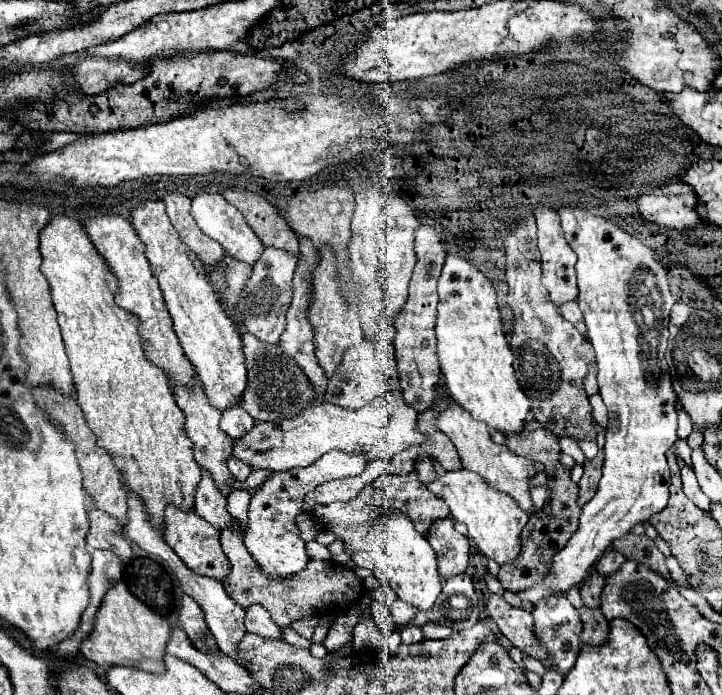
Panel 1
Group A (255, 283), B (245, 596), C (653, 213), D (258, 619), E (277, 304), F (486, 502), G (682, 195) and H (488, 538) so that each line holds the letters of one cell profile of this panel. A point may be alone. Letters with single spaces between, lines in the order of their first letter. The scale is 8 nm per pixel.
A E
B
C G
D
F H

